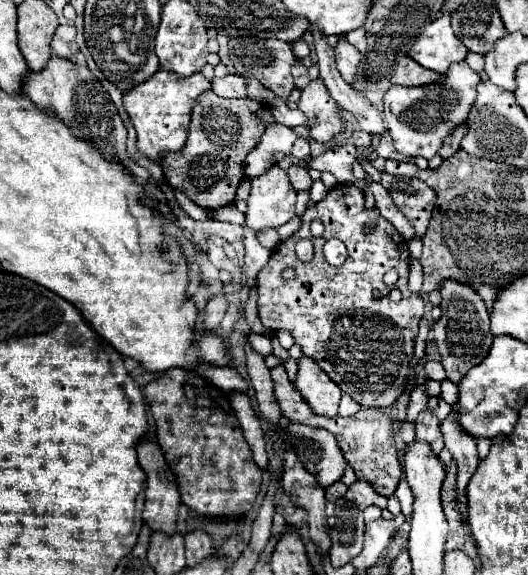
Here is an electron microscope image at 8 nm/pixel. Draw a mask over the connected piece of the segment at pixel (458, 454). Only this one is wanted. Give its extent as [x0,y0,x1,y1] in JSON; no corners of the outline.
[441,405,479,529]

